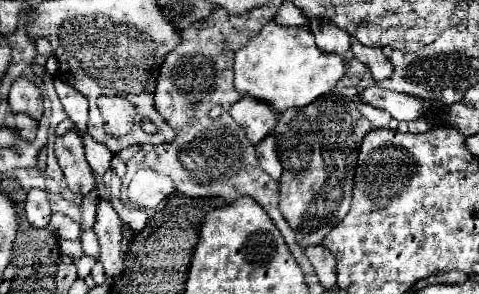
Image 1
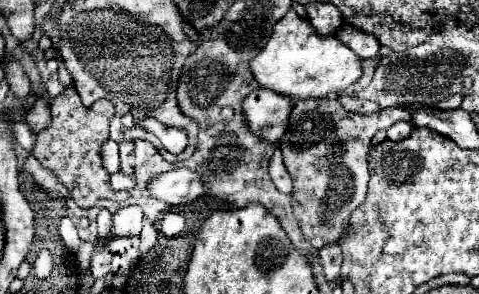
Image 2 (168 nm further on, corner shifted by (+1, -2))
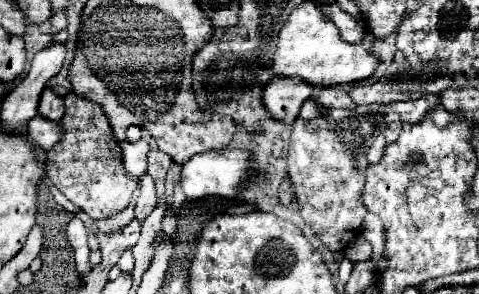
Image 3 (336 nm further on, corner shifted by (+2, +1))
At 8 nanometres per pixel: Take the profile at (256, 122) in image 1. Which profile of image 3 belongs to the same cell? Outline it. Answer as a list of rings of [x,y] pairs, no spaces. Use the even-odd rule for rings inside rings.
[[[273,77],[263,89],[263,103],[267,111],[281,123],[289,125],[297,119],[301,105],[313,97],[313,87],[297,77]]]

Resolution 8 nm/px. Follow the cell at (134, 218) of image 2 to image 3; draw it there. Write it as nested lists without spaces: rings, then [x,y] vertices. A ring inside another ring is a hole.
[[[145,173],[141,177],[141,199],[137,201],[137,207],[135,207],[135,217],[139,221],[143,221],[159,203],[159,197],[157,197],[157,189],[155,189],[155,181],[149,173]]]

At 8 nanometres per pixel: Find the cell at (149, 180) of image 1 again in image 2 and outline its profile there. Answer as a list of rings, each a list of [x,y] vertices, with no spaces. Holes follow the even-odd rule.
[[[178,168],[178,170],[170,170],[164,174],[152,176],[146,182],[146,190],[150,192],[152,198],[164,200],[168,206],[190,204],[198,196],[204,194],[202,182],[188,168]]]

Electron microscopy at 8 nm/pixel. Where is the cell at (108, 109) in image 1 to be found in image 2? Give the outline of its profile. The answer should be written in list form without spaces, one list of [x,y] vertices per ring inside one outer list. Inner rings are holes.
[[[70,86],[66,88],[54,102],[50,104],[52,124],[50,128],[36,134],[34,154],[42,164],[60,178],[60,182],[68,188],[72,200],[80,208],[92,208],[98,200],[126,200],[128,192],[112,192],[108,184],[108,172],[100,160],[100,144],[108,140],[108,124],[114,116],[114,104],[110,100],[98,100],[92,108],[84,108],[78,92]]]

